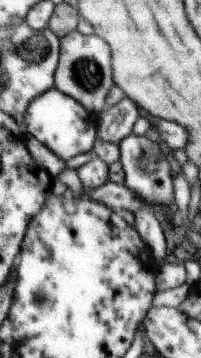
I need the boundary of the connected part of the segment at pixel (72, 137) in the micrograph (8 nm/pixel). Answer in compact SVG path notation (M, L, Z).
M56 87L48 89L42 96L34 98L24 112L26 130L59 156L62 160L70 160L79 154L93 151L96 136L97 117L86 110L75 98L60 92Z

